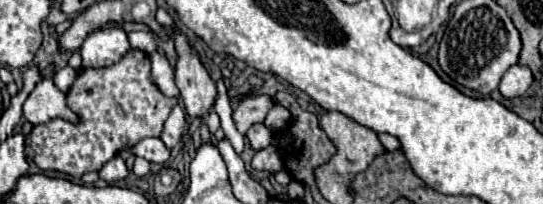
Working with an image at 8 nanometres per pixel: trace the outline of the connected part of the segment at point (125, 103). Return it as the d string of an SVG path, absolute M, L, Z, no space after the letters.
M129 50L117 64L109 68L83 68L67 92L67 106L79 114L81 124L71 124L61 118L53 118L45 124L39 124L31 132L31 148L35 152L33 162L39 170L55 170L69 174L73 178L81 178L85 172L101 170L105 162L109 162L117 152L135 146L139 140L147 136L161 136L163 124L177 104L177 98L167 98L151 80L151 62L149 56L141 50Z

